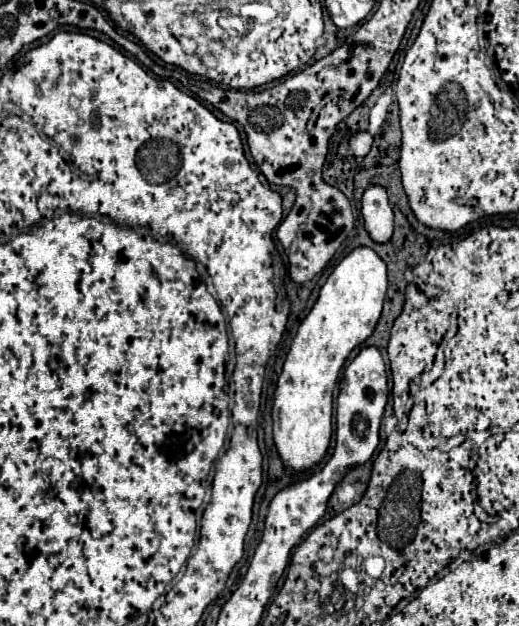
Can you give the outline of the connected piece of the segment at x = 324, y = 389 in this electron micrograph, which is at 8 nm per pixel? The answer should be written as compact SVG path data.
M356 247L334 267L312 311L300 323L282 365L272 405L274 443L286 467L304 471L326 455L332 437L334 385L352 349L372 335L382 313L386 287L386 263L370 247Z

